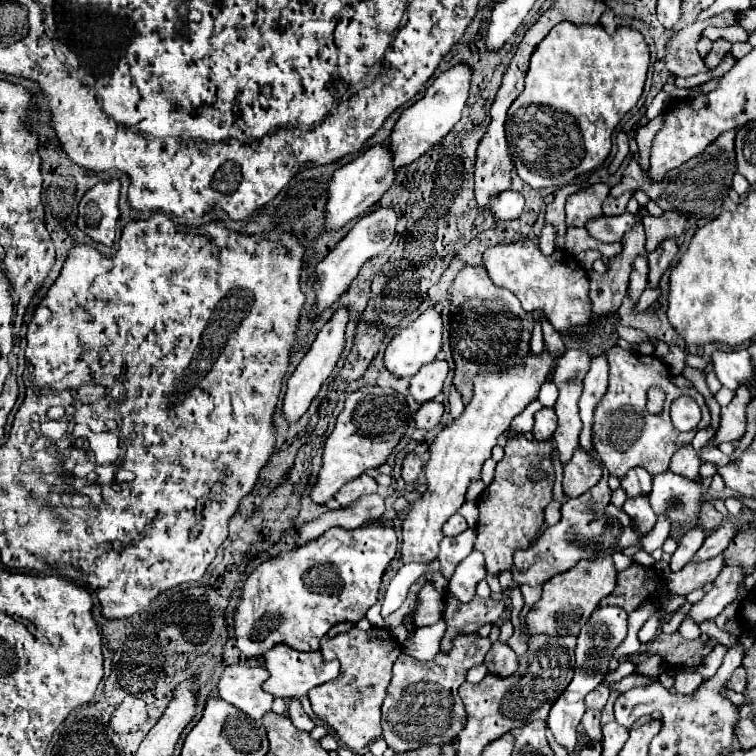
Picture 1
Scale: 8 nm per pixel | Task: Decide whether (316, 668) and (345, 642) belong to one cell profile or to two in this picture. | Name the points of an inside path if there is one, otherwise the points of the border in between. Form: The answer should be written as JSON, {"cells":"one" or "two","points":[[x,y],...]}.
{"cells":"two","points":[[307,695],[314,687],[330,682],[332,679],[337,679],[340,672],[340,662],[338,660],[330,662],[323,660],[319,650]]}

